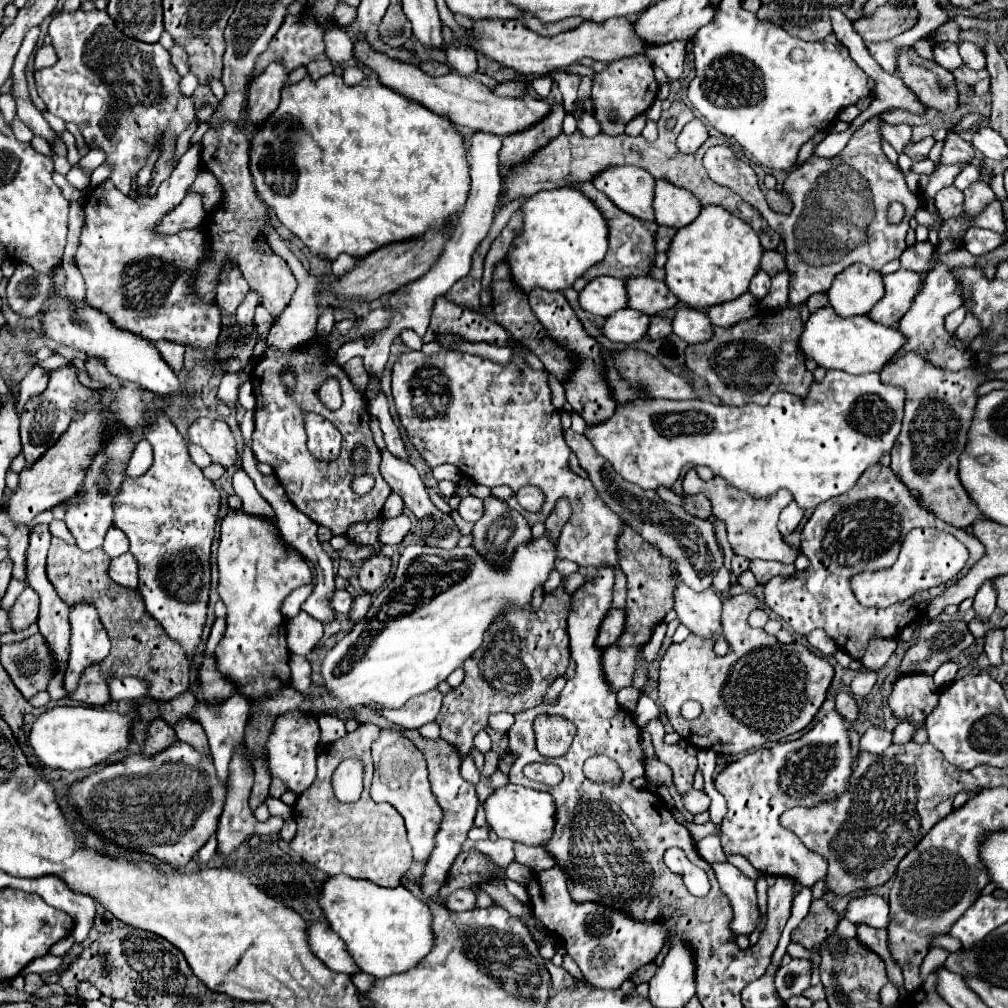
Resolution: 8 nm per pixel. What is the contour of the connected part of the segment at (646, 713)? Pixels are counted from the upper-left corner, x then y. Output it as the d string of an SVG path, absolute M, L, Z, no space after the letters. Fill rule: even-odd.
M648 694L640 696L638 706L636 706L636 710L634 710L634 720L636 720L638 728L644 728L650 720L660 718L660 714L662 714L660 708L656 706L656 702L652 702L652 698L650 698Z

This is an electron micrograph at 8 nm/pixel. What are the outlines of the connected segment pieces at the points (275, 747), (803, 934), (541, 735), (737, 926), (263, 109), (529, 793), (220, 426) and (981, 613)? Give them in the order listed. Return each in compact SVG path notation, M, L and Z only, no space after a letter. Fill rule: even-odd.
M296 712L280 716L274 722L270 738L266 742L266 748L270 754L272 778L284 780L290 786L290 790L296 794L304 792L312 784L312 780L316 778L318 740L320 740L320 730L318 730L318 722L312 720L312 716L300 716Z
M814 900L808 916L792 932L792 940L804 944L808 950L816 950L838 926L838 914L828 908L824 900Z
M538 716L534 720L534 734L536 734L538 752L546 758L554 758L570 748L576 736L576 726L562 718Z
M712 864L716 878L720 882L722 892L730 898L730 904L734 908L732 918L732 932L750 936L758 926L758 904L756 904L756 888L754 880L744 876L738 868L732 864Z
M274 62L254 82L250 82L246 114L252 128L260 128L268 120L268 116L278 108L280 90L286 78L288 74L284 72L284 66Z
M508 784L496 790L484 804L486 822L498 834L498 838L508 838L526 846L546 846L556 828L556 804L550 792L540 792L516 784Z
M202 418L188 430L190 442L202 446L214 464L230 468L238 460L236 440L224 420L210 420Z
M986 580L978 594L974 596L974 610L976 610L976 616L978 618L990 618L996 610L996 588L992 584L992 580Z

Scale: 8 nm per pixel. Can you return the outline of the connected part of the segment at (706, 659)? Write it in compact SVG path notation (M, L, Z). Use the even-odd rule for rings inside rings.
M740 594L734 598L724 598L722 624L724 636L730 642L732 654L720 658L714 656L712 644L708 640L696 640L688 636L680 644L672 644L664 658L660 660L660 680L658 680L658 704L668 716L672 728L690 744L700 750L712 750L716 754L744 754L748 750L766 746L770 742L784 740L790 734L804 730L816 716L818 708L826 700L834 668L826 658L816 656L802 644L780 644L774 636L764 630L754 630L748 626L748 614L758 606L758 600L752 594ZM688 700L698 700L702 704L702 714L696 720L686 720L680 714L680 708Z

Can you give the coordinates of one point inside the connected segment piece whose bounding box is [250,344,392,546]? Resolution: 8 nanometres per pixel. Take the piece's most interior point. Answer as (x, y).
(320, 489)

